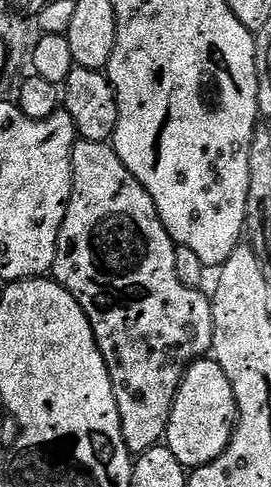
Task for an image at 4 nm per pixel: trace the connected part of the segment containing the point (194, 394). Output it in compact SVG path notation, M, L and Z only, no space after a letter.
M214 360L192 362L183 375L183 383L179 385L175 397L165 445L184 468L204 466L225 452L238 416L233 388L223 369Z

